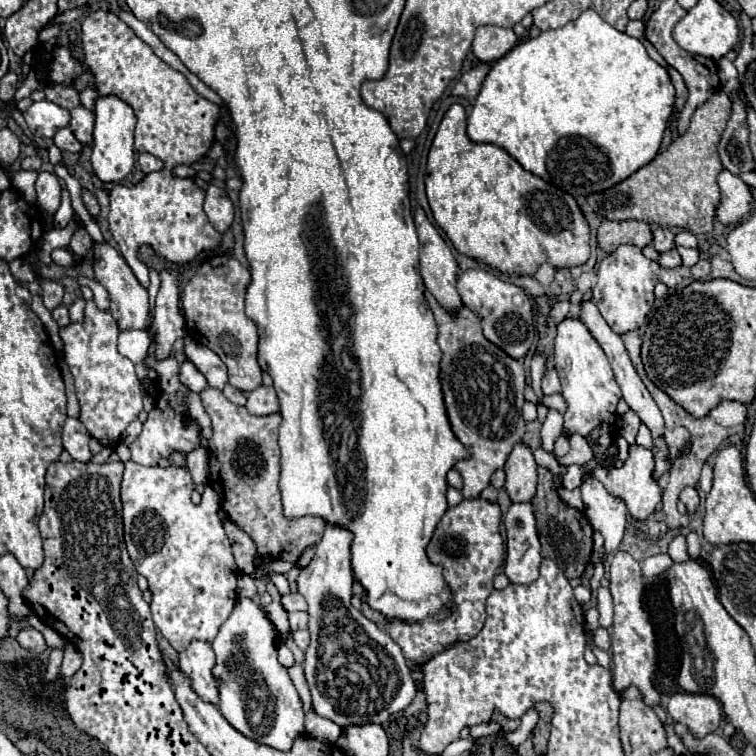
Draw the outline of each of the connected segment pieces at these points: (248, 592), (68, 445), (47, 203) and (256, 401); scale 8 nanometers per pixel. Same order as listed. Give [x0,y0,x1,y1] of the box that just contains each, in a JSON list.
[[238,574,256,598],[62,418,92,462],[36,172,62,214],[246,386,280,416]]

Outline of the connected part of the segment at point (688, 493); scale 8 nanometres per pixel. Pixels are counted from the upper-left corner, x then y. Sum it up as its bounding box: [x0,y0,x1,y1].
[680,486,700,514]

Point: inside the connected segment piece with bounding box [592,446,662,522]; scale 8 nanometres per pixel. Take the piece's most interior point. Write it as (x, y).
(633, 482)

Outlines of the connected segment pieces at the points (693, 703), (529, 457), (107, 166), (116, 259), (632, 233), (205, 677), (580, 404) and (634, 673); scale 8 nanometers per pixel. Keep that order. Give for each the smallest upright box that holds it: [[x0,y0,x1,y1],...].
[[668,694,722,738],[504,442,536,502],[92,96,136,184],[92,242,150,330],[598,220,652,252],[178,640,218,706],[554,318,622,458],[610,552,660,706]]

